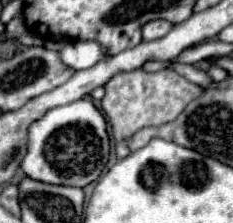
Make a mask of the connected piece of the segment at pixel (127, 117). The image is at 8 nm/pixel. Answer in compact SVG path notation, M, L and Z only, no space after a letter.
M145 70L121 72L121 74L113 76L109 80L109 84L105 84L105 90L107 90L107 94L101 102L101 108L103 108L105 116L109 118L113 136L117 140L117 148L115 148L117 158L129 156L129 148L123 144L125 138L133 136L137 130L141 130L145 126L161 126L161 124L175 120L191 100L195 100L197 96L203 94L203 90L197 84L185 80L175 70L159 70L155 74L149 74Z

